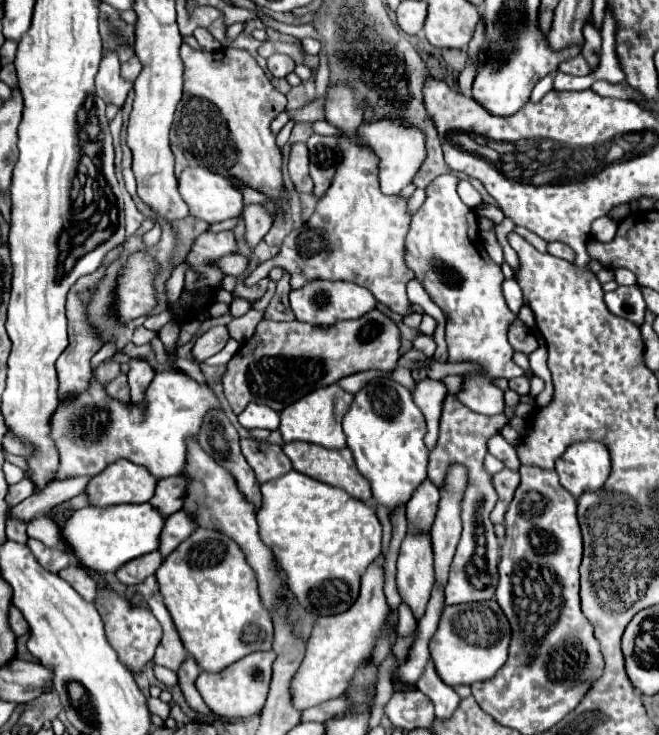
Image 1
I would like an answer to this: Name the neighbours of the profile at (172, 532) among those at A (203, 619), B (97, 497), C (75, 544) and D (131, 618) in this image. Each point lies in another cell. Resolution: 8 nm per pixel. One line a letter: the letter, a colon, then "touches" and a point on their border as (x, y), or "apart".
A: touches (180, 543)
B: apart
C: touches (160, 533)
D: apart

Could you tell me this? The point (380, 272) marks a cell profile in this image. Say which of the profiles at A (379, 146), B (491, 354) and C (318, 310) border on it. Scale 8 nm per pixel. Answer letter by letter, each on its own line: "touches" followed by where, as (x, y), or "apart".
A: touches (377, 160)
B: touches (403, 249)
C: touches (340, 280)

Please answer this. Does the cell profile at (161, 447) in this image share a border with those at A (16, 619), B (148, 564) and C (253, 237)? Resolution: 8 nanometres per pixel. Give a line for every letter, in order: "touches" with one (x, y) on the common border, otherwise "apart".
A: apart
B: apart
C: apart

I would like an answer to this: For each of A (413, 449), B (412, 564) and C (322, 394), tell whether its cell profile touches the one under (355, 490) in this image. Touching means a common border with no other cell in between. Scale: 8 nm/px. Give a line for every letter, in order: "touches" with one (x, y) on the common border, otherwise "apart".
A: touches (360, 472)
B: apart
C: touches (316, 443)

